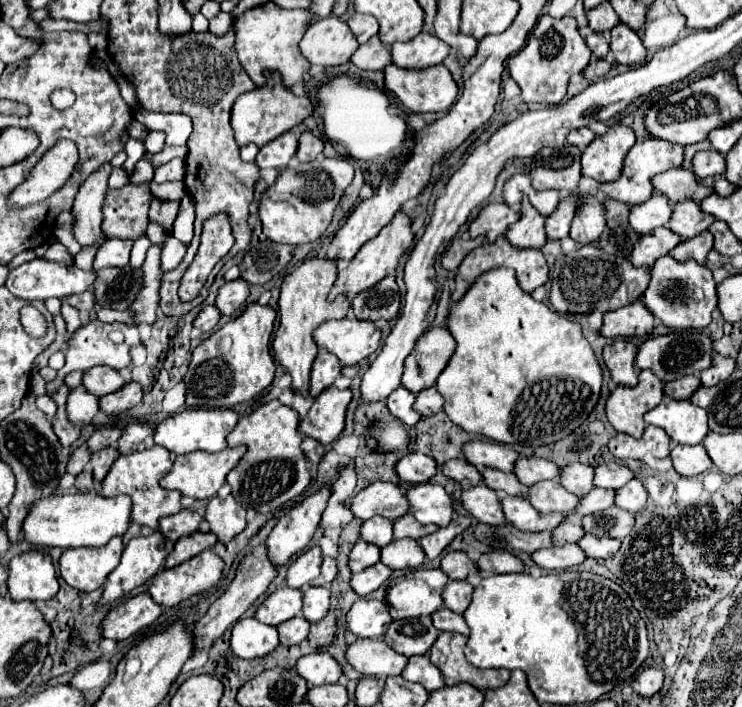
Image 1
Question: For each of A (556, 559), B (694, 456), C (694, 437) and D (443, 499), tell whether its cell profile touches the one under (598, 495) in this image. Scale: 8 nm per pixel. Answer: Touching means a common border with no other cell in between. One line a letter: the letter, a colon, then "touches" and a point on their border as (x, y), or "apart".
A: apart
B: apart
C: apart
D: apart

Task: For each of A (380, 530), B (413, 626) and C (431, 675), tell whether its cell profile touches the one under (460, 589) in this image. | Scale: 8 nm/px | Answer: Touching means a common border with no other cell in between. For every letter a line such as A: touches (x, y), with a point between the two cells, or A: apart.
A: apart
B: apart
C: apart

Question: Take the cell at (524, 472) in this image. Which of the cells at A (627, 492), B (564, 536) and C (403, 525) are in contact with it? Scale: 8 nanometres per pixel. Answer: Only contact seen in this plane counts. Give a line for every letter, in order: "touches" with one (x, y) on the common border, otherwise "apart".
A: apart
B: apart
C: apart

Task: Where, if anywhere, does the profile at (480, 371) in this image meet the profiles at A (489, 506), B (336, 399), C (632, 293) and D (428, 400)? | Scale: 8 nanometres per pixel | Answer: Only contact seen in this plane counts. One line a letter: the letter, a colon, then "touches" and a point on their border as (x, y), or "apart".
A: apart
B: apart
C: touches (559, 312)
D: touches (441, 396)

